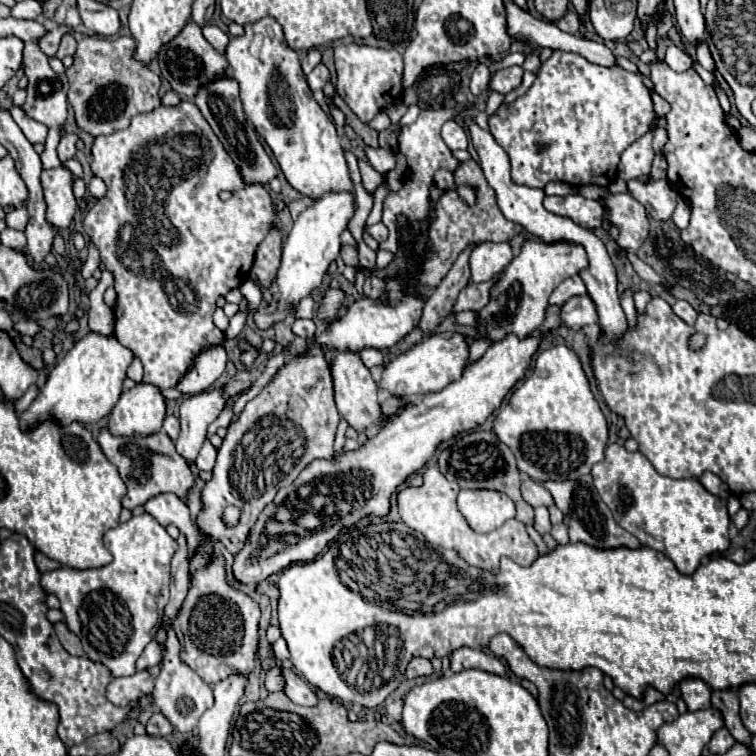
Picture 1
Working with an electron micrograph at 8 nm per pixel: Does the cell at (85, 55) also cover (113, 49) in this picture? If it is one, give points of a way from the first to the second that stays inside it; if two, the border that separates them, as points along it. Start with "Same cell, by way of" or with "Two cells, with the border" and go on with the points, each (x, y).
Same cell, by way of (109, 58)

